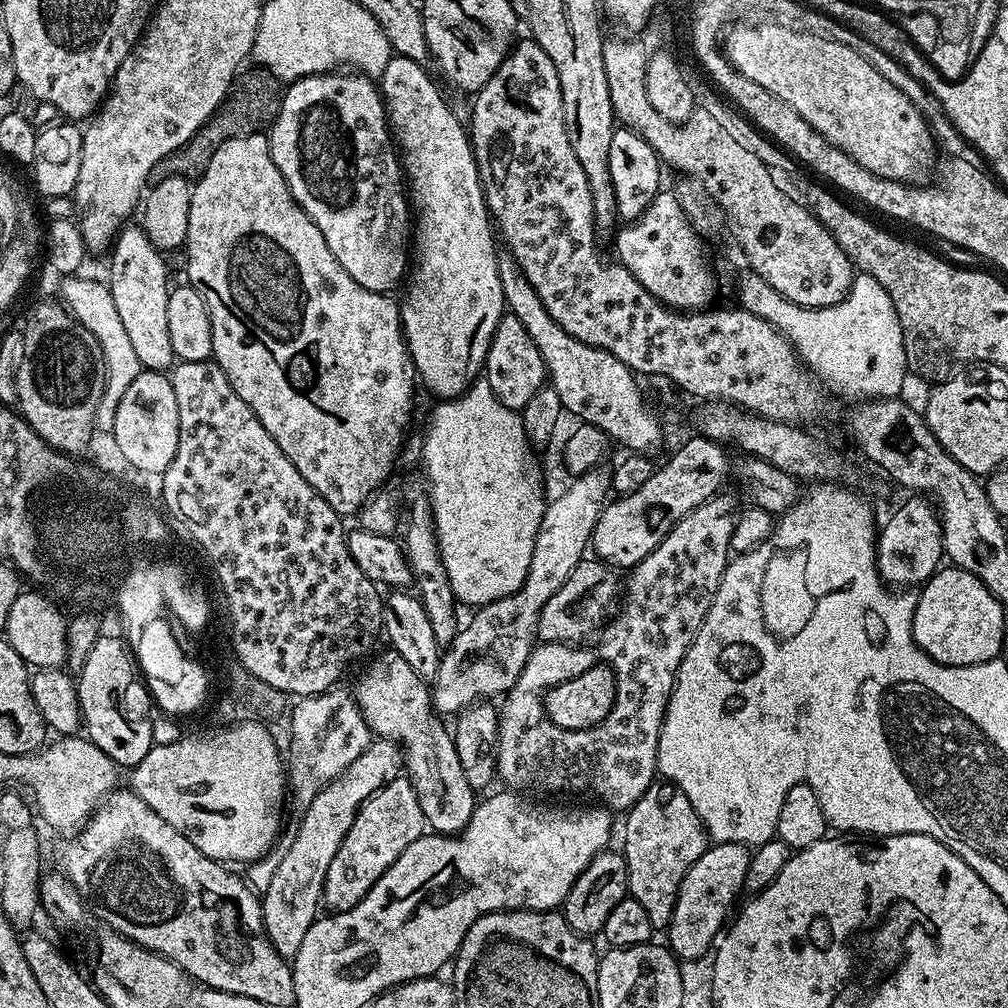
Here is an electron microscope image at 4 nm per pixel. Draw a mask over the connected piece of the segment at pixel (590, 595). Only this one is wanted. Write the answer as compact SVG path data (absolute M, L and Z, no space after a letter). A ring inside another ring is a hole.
M580 560L578 566L574 566L570 578L562 582L562 590L558 590L558 594L554 594L554 598L550 598L546 606L542 606L542 614L538 618L537 637L549 644L569 646L580 646L591 641L617 611L618 601L622 596L622 580L615 575L619 576L602 560Z

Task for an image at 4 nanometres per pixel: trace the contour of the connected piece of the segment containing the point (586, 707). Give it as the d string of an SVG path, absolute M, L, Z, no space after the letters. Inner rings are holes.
M600 652L600 656L594 654L592 662L586 666L586 674L579 682L572 678L570 668L536 668L536 672L532 672L532 696L536 696L534 704L546 726L588 728L597 718L606 715L610 708L610 698L614 698L612 672L608 669L611 664L604 652Z

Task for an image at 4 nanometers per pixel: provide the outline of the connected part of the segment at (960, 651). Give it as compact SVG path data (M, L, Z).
M955 566L947 567L941 567L933 573L919 589L916 609L912 615L914 642L939 664L970 666L997 659L1001 655L1000 647L1004 644L1004 620L1006 620L1006 613L1002 610L998 598L994 598L994 594L990 594L990 590L986 590L986 586L974 574Z

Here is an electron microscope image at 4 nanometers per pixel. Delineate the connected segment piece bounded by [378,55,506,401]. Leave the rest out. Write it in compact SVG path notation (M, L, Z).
M393 55L392 61L378 78L380 95L384 97L384 115L388 117L388 126L395 143L398 145L399 155L402 157L402 171L406 177L407 187L410 189L410 208L414 213L414 263L410 268L408 297L400 304L400 323L404 330L404 343L408 346L408 353L412 356L412 366L421 385L425 384L430 391L441 401L454 399L467 391L484 371L484 360L492 345L492 335L498 326L500 317L505 315L506 305L502 294L502 282L498 274L497 241L494 239L494 224L488 215L488 203L484 201L484 187L480 185L480 171L476 165L476 156L472 152L472 142L469 133L460 125L458 117L452 113L450 105L444 101L442 93L436 89L434 81L428 77L429 69L418 62L410 62L410 58Z

